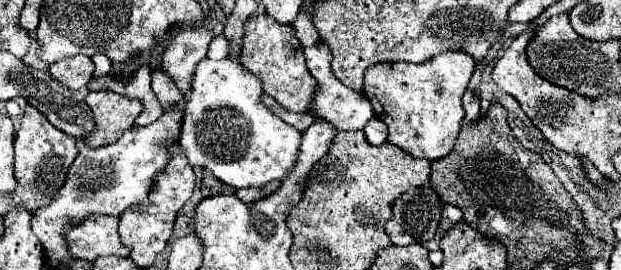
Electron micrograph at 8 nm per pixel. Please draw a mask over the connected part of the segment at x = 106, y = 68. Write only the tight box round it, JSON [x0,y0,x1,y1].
[91,54,111,78]

